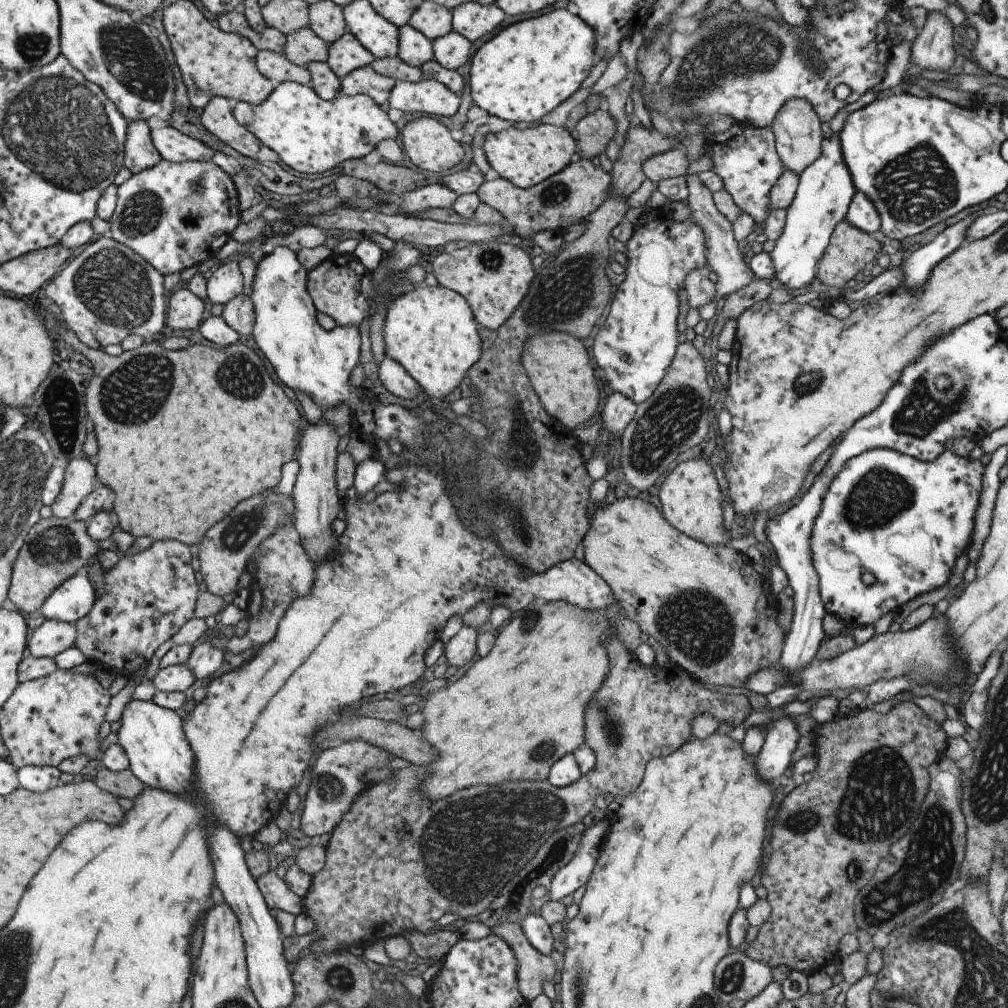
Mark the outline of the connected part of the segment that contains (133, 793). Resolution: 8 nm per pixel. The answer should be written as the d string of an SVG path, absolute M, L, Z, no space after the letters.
M102 767L93 780L102 790L114 794L114 796L124 796L124 798L136 798L140 790L144 788L138 777L128 768L125 771L114 772Z

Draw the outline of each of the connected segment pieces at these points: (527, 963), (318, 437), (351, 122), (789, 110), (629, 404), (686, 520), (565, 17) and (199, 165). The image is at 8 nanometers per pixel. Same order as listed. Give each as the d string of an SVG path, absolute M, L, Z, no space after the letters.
M501 924L491 930L512 947L517 960L516 980L520 994L528 1002L532 1002L543 993L542 986L546 982L552 982L556 976L556 964L552 956L539 953L530 944L519 924Z
M322 418L316 424L308 423L303 429L296 454L299 473L292 494L296 509L292 531L294 536L302 539L305 551L316 562L336 548L336 538L330 532L330 523L337 518L343 503L335 483L335 462L339 454L336 448L339 439L334 426Z
M294 81L276 84L268 98L260 104L235 102L233 115L242 126L248 128L258 138L261 144L272 148L284 164L306 174L322 174L338 167L338 164L345 163L348 159L361 159L366 154L370 154L381 140L395 140L396 136L399 136L398 128L390 120L388 113L382 111L379 104L369 96L365 94L348 96L342 93L332 100L325 101L311 86Z
M791 98L782 103L781 109L768 128L774 133L775 147L786 169L800 174L820 156L823 141L820 125L820 117L808 99Z
M618 391L610 393L605 401L606 405L600 416L603 426L610 431L610 438L611 435L616 436L622 432L630 424L636 412L637 402Z
M689 459L673 468L672 473L662 483L659 499L664 516L680 532L710 546L731 546L734 539L724 525L722 492L714 469L706 459Z
M556 8L536 18L510 24L482 44L472 56L470 96L476 106L484 109L492 119L530 122L532 126L534 121L539 123L542 116L552 112L580 88L597 62L594 43L592 26L588 26L580 16L572 14L566 8Z
M160 159L155 165L146 170L141 170L133 174L126 182L117 186L117 205L114 214L110 218L111 234L114 240L125 244L134 252L137 252L142 258L145 258L156 270L163 275L172 274L173 272L182 272L194 264L201 264L216 257L220 248L230 240L236 226L241 223L241 208L239 205L239 194L235 182L231 179L222 168L218 167L213 161L198 162L184 161L181 163L173 163L166 159Z

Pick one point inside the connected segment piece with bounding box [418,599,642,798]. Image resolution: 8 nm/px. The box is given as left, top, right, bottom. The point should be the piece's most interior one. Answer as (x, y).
(525, 701)

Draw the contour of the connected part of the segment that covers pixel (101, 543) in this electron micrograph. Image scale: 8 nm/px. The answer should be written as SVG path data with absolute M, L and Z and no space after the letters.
M54 516L49 519L40 519L32 526L30 532L28 532L27 538L24 541L22 548L19 550L20 556L16 557L7 597L14 603L17 610L24 615L36 612L63 581L80 572L90 558L96 556L96 554L103 549L119 553L115 540L111 538L94 540L88 534L86 522L84 521L77 521L74 518L63 519Z

